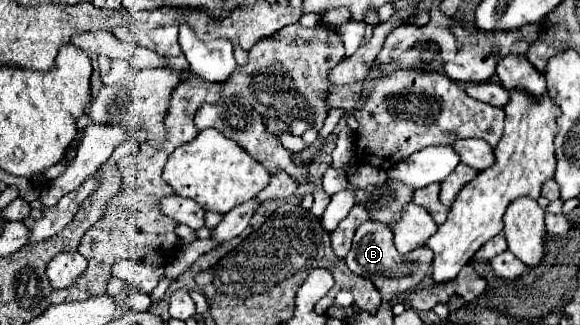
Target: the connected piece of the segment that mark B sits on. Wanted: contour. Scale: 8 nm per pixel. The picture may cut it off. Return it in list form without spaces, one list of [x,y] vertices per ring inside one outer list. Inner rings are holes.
[[[371,220],[357,228],[353,246],[345,258],[349,270],[363,278],[369,278],[379,288],[379,292],[383,294],[385,300],[391,298],[395,292],[405,292],[405,290],[417,288],[419,282],[423,280],[423,276],[427,274],[427,270],[431,268],[431,260],[433,260],[433,252],[429,246],[419,246],[405,256],[399,254],[393,244],[393,230],[387,224],[371,222]]]

